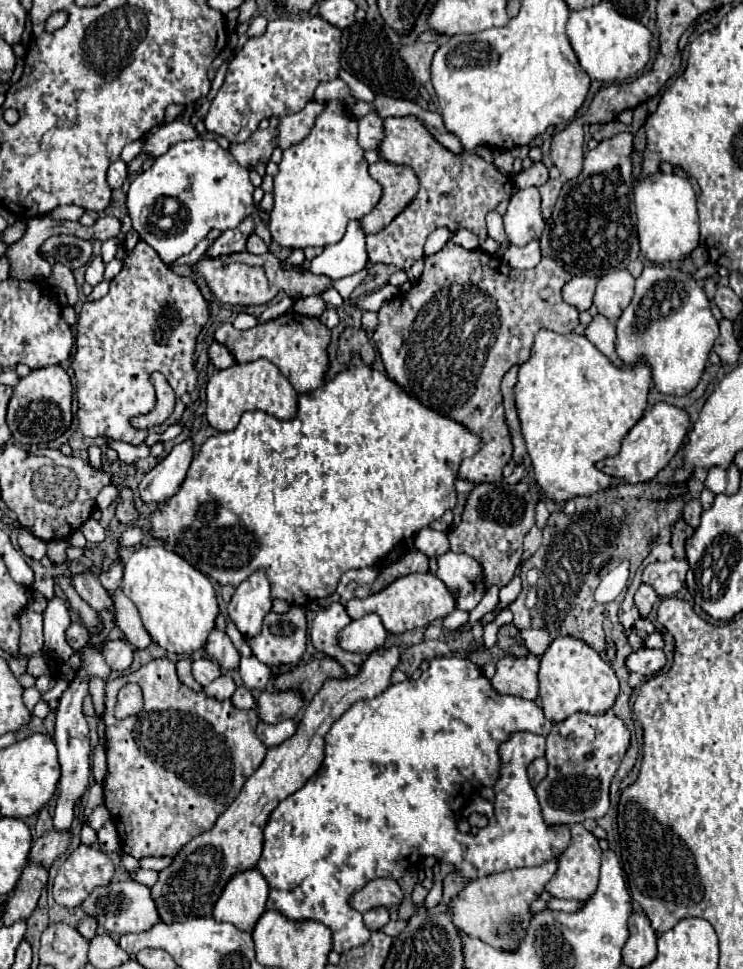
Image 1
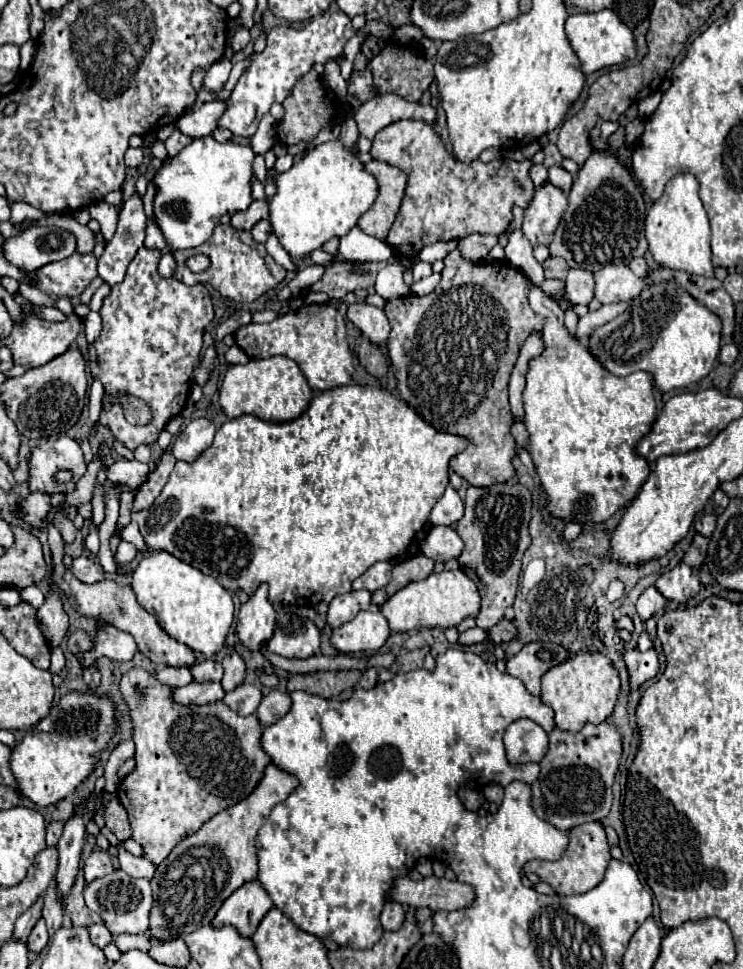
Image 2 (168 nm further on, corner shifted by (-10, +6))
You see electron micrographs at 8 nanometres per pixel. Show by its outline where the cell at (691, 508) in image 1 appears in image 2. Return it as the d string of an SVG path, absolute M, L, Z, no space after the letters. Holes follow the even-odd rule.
M703 513L703 515L699 515L699 517L695 519L695 529L697 529L697 533L703 535L703 537L711 537L711 533L715 531L715 521L717 521L717 517L715 517L713 513Z

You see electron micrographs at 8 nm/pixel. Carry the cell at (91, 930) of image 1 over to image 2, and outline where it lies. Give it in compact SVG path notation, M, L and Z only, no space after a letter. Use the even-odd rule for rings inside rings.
M103 923L91 925L91 927L89 927L89 935L91 935L91 943L97 945L99 949L103 949L103 947L109 945L109 943L113 943L113 935L111 935L111 931L109 931Z

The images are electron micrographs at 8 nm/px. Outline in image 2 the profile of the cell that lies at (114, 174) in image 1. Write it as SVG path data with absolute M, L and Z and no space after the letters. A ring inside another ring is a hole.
M129 147L127 153L125 153L125 163L127 163L127 167L141 167L143 165L143 157L145 157L143 149Z

